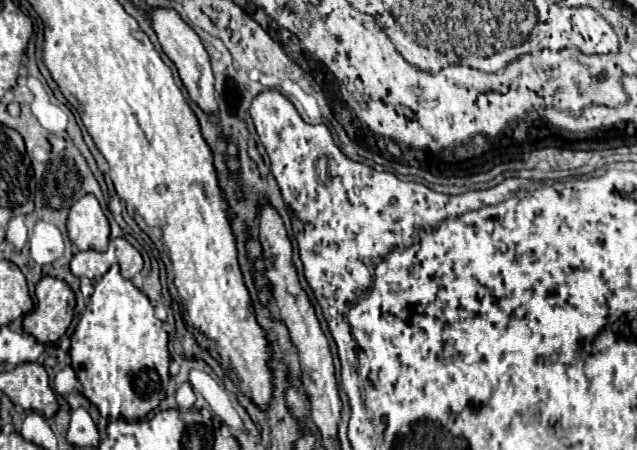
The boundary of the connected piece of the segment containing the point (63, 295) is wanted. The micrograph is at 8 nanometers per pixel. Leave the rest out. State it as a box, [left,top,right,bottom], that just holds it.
[22,276,74,344]

